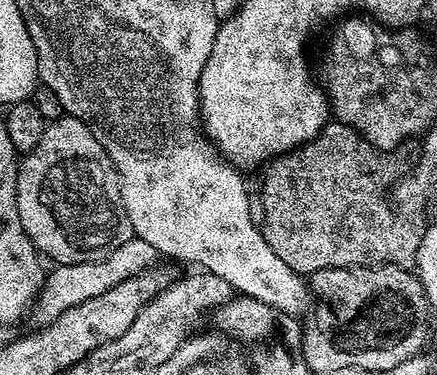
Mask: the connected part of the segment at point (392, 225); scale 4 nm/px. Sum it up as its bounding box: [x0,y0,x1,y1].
[261,122,420,274]

